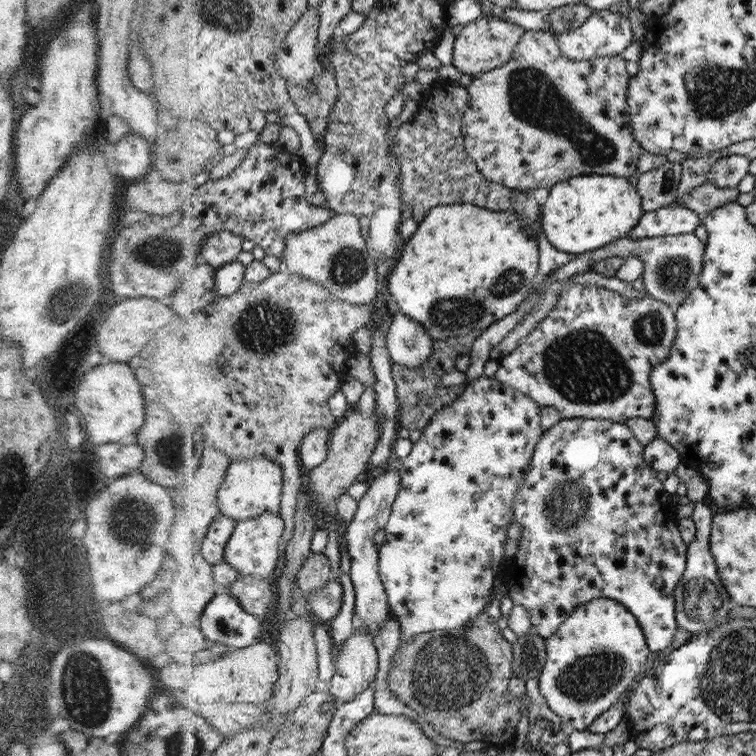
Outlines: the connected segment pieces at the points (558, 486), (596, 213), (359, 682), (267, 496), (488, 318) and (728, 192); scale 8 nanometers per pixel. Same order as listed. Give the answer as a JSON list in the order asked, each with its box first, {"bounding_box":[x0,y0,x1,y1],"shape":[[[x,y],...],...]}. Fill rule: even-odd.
[{"bounding_box":[512,417,686,652],"shape":[[[570,417],[562,418],[552,428],[543,431],[539,443],[535,446],[535,454],[532,455],[530,467],[520,486],[519,494],[515,498],[515,519],[518,522],[516,532],[521,532],[521,534],[517,539],[519,547],[514,556],[514,564],[520,568],[522,580],[518,578],[518,582],[514,584],[514,601],[512,601],[514,605],[524,606],[528,610],[531,623],[536,626],[541,637],[547,639],[554,635],[580,605],[604,598],[618,601],[620,604],[627,606],[627,609],[638,618],[644,632],[647,632],[648,644],[651,645],[652,652],[662,651],[670,646],[678,629],[674,591],[686,570],[686,544],[680,538],[678,526],[674,524],[678,518],[678,506],[674,506],[672,495],[664,492],[662,482],[656,478],[656,470],[651,465],[646,464],[646,458],[643,456],[644,450],[646,450],[645,446],[632,434],[625,422],[617,423],[606,419]],[[656,578],[660,578],[664,583],[660,588],[654,586]]]},{"bounding_box":[541,175,644,254],"shape":[[[578,175],[549,189],[548,200],[541,208],[544,234],[552,246],[569,254],[598,250],[628,236],[644,214],[643,196],[627,177]]]},{"bounding_box":[330,626,381,704],"shape":[[[367,626],[355,627],[352,636],[343,644],[343,651],[338,653],[336,675],[330,688],[338,700],[338,704],[354,702],[363,692],[366,692],[379,676],[381,670],[381,658],[376,643],[376,636],[369,632]]]},{"bounding_box":[219,456,286,521],"shape":[[[270,456],[234,460],[219,492],[221,514],[238,521],[258,518],[267,512],[280,512],[285,493],[286,472],[283,464]]]},{"bounding_box":[388,204,538,340],"shape":[[[454,204],[454,206],[432,208],[432,212],[424,220],[424,224],[420,226],[420,230],[412,238],[412,242],[406,246],[406,250],[404,250],[403,246],[400,257],[388,275],[388,286],[392,294],[392,299],[398,303],[401,312],[424,324],[432,338],[444,340],[456,336],[460,337],[461,340],[463,337],[468,337],[470,332],[483,331],[485,328],[490,327],[492,323],[503,319],[506,314],[511,315],[519,307],[518,304],[526,298],[526,294],[529,294],[528,290],[532,288],[532,280],[534,280],[536,272],[538,272],[538,244],[534,242],[534,238],[532,238],[532,234],[529,231],[529,226],[520,220],[519,216],[512,209],[496,211],[476,207],[472,204]]]},{"bounding_box":[683,182,739,219],"shape":[[[708,182],[694,188],[688,195],[684,195],[683,206],[699,213],[703,219],[715,208],[737,201],[739,191],[737,188],[718,188]]]}]

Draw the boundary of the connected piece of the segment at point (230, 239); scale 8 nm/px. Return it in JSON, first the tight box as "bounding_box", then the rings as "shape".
{"bounding_box":[203,230,244,269],"shape":[[[229,230],[211,234],[203,248],[203,261],[217,269],[237,261],[244,252],[244,239],[243,236]]]}

